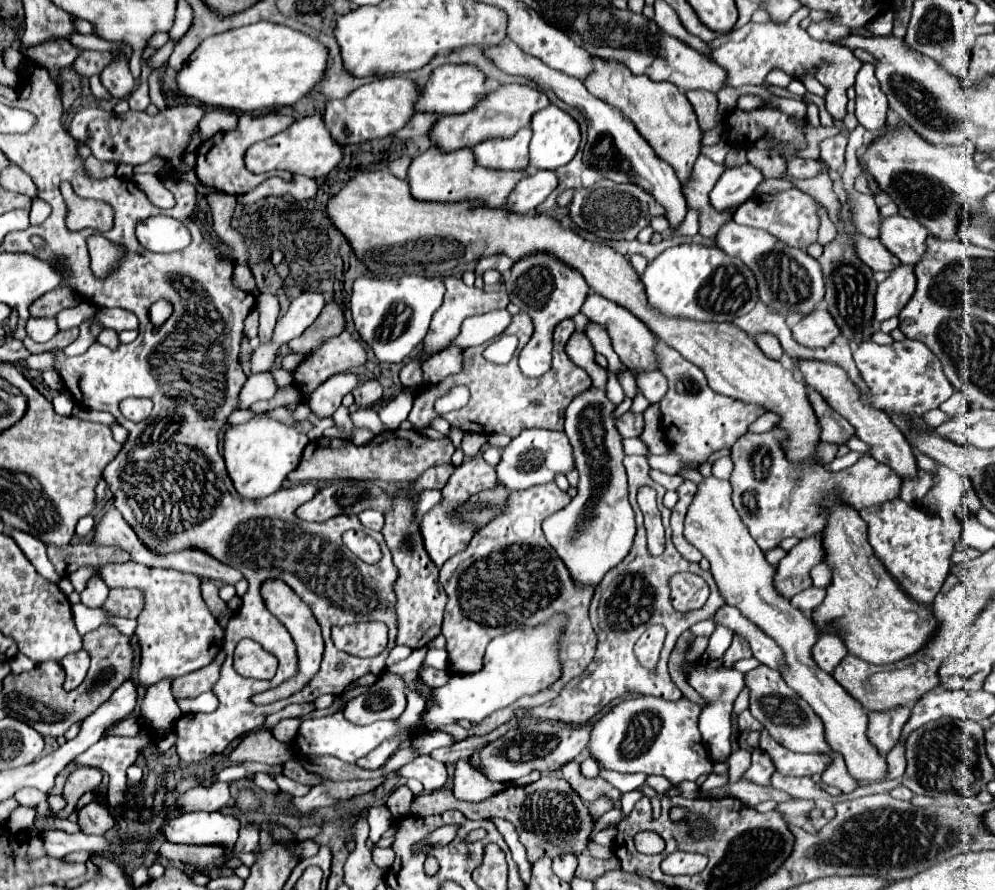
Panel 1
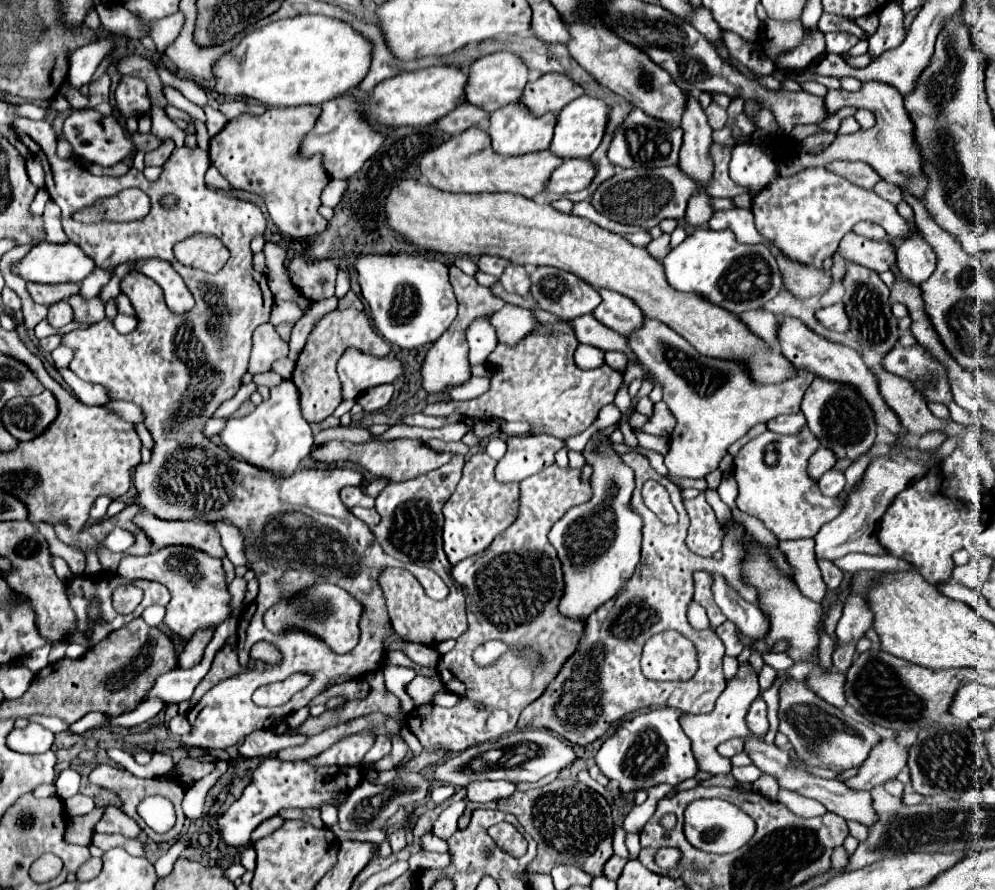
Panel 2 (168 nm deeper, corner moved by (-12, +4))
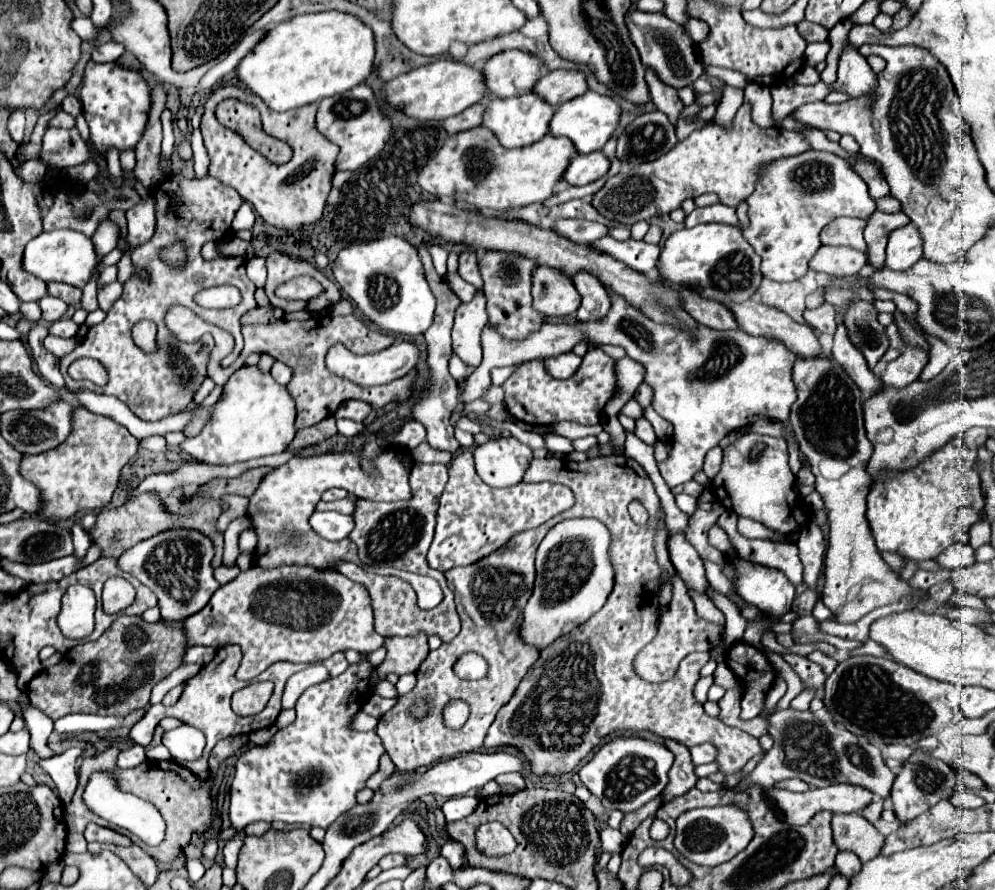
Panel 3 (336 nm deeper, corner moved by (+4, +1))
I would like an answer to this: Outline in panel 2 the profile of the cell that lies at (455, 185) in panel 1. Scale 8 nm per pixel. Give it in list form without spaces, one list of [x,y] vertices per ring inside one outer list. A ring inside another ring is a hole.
[[[476,127],[462,131],[460,135],[452,135],[448,141],[424,153],[420,161],[420,173],[424,173],[426,181],[450,193],[516,193],[522,197],[534,197],[544,189],[550,173],[562,163],[560,157],[554,157],[548,149],[544,153],[532,153],[528,157],[500,157],[492,151],[488,135]]]

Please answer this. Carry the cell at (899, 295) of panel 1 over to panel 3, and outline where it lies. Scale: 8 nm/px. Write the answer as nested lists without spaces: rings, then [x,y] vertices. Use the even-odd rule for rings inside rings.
[[[910,222],[902,228],[896,228],[888,236],[886,264],[892,270],[908,270],[922,258],[922,238],[918,228]]]

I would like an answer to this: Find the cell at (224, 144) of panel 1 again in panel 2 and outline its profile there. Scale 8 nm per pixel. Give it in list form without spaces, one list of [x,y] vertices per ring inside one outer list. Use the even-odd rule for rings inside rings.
[[[302,105],[296,109],[266,109],[264,115],[260,117],[236,117],[232,121],[226,123],[226,127],[210,139],[210,161],[212,165],[236,187],[236,189],[244,189],[244,191],[252,191],[260,197],[264,197],[270,219],[274,221],[274,225],[290,235],[290,237],[310,237],[316,233],[322,233],[326,229],[326,219],[320,217],[318,207],[320,207],[320,193],[322,189],[328,185],[330,177],[324,173],[324,167],[320,165],[320,157],[310,157],[310,159],[300,159],[296,155],[298,145],[304,137],[304,133],[308,133],[308,129],[312,129],[312,125],[316,123],[316,117],[320,115],[320,107],[316,105]]]

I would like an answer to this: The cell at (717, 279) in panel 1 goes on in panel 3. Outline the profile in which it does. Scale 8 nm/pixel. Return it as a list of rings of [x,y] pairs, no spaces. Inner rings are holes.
[[[698,224],[694,228],[682,228],[664,242],[660,260],[660,274],[678,284],[696,288],[704,298],[718,302],[728,300],[748,300],[760,286],[760,256],[744,240],[742,230],[730,224]]]

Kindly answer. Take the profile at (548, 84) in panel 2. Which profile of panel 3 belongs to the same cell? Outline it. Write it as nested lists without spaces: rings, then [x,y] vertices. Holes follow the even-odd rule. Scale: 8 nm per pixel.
[[[552,70],[546,76],[542,76],[534,92],[542,94],[552,106],[564,104],[588,92],[586,74],[582,70]]]

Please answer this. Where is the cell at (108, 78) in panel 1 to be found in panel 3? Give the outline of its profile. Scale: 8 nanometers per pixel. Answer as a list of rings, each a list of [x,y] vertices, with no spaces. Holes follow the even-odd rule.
[[[90,60],[82,76],[80,102],[82,102],[82,114],[90,126],[90,138],[92,138],[94,152],[106,158],[106,152],[110,148],[118,152],[136,148],[148,124],[148,112],[152,106],[150,86],[138,70],[124,68],[116,62],[98,64]]]

